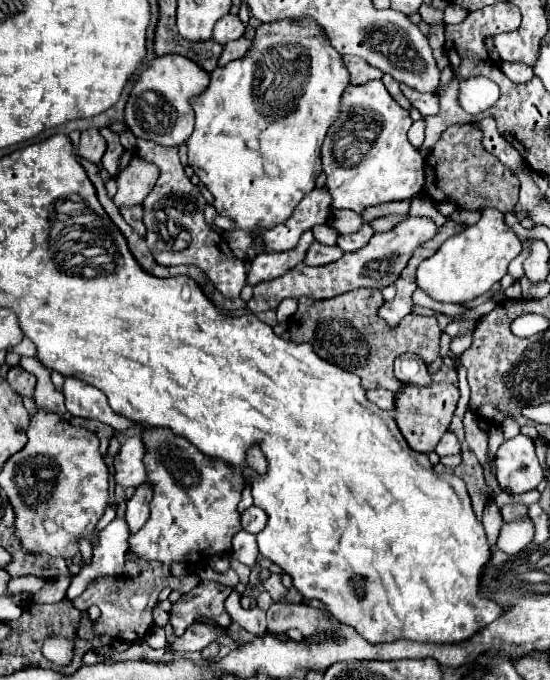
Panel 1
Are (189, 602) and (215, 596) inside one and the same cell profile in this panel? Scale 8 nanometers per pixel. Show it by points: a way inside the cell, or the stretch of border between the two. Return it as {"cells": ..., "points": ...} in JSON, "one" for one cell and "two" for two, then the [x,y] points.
{"cells":"one","points":[[202,601]]}

